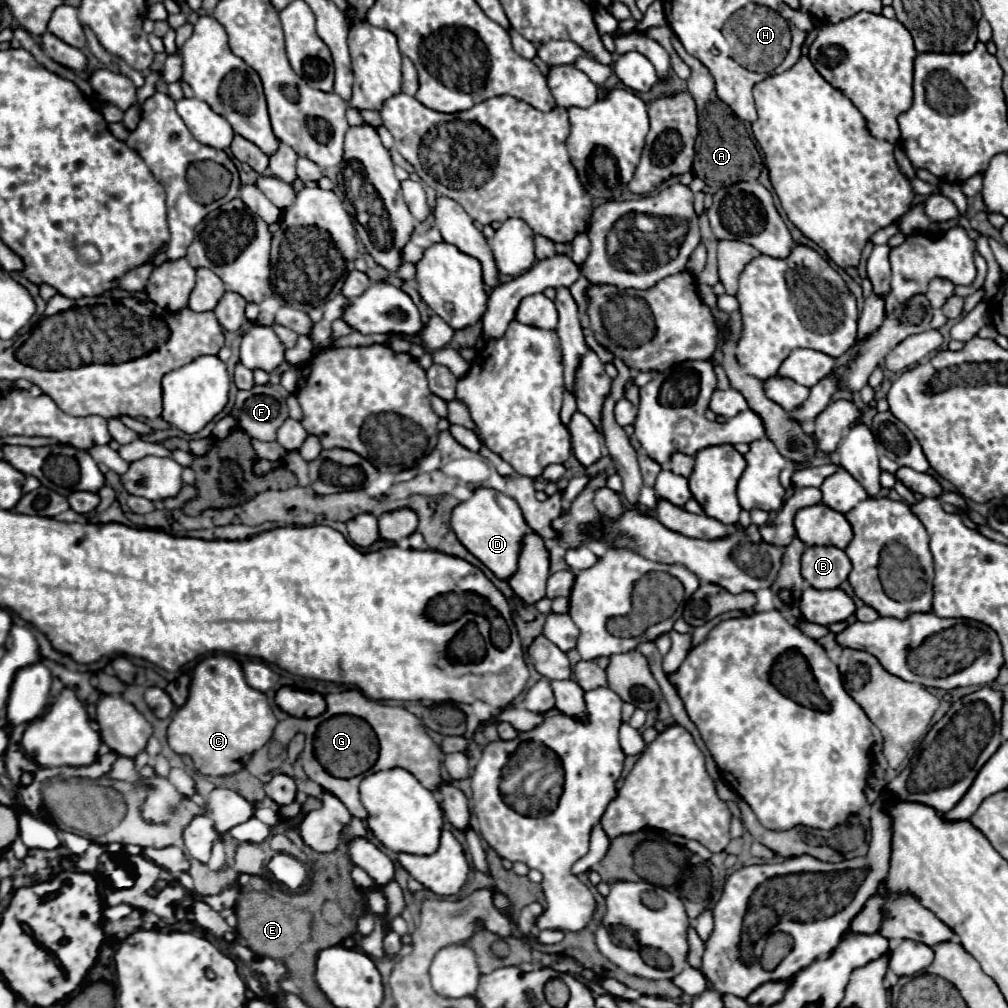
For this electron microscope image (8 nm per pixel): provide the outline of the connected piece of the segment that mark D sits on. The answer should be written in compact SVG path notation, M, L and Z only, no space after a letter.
M475 488L473 496L453 508L451 528L455 530L459 542L479 558L497 578L507 580L517 570L517 556L521 548L521 538L527 534L529 526L523 520L521 508L509 496L495 492L491 488Z

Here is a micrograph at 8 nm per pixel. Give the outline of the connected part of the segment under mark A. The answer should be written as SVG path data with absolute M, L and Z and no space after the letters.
M675 44L675 52L691 68L691 78L687 80L687 84L689 84L689 94L695 98L697 110L699 110L699 140L695 144L695 150L697 150L697 156L701 158L697 162L697 166L701 170L697 170L697 174L701 178L705 178L707 186L711 186L711 188L721 188L723 184L729 186L739 180L757 180L759 174L763 172L763 162L759 158L757 166L753 166L755 156L757 156L757 146L755 146L753 138L749 138L747 128L741 126L741 122L735 118L735 114L731 112L729 106L713 104L713 102L721 102L721 100L715 94L715 82L713 82L713 76L709 74L709 70L697 58L687 54L683 44Z

